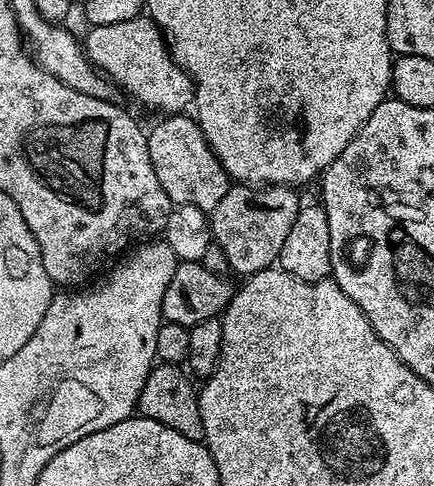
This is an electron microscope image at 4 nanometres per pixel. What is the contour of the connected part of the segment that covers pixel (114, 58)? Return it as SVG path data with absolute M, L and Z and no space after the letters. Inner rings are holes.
M138 17L118 24L90 26L83 50L94 67L130 95L137 103L157 113L181 113L193 102L193 79L174 61L165 36L148 17Z

